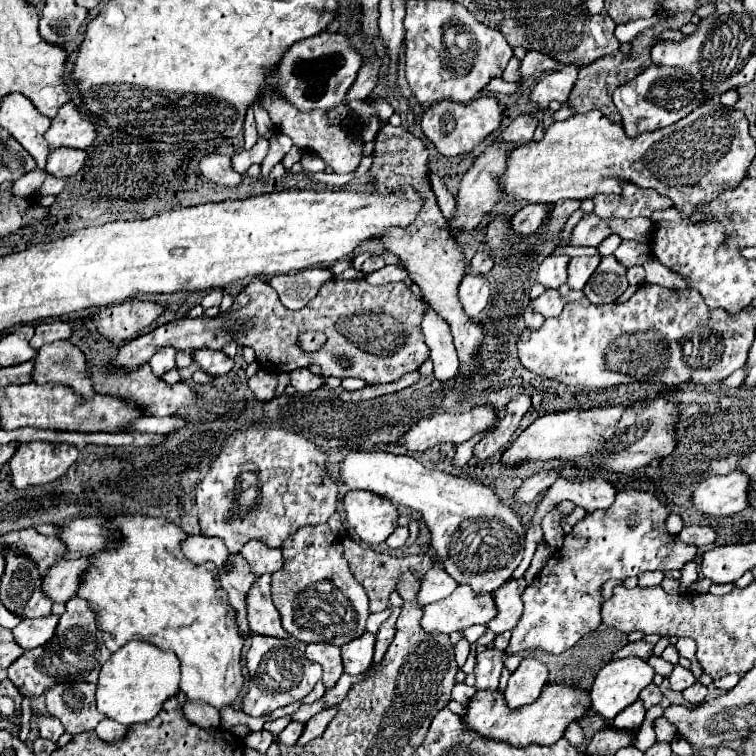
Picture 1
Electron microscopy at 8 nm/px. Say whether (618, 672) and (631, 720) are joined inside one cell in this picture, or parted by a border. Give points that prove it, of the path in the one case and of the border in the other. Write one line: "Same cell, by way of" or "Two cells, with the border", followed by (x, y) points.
Two cells, with the border (611, 723), (621, 710), (625, 710), (625, 708), (628, 708), (639, 699)

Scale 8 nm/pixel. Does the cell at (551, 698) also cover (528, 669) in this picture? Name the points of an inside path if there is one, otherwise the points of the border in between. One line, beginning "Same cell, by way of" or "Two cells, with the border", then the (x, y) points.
Two cells, with the border (504, 693), (507, 706), (512, 709), (519, 709), (535, 702), (548, 683)

